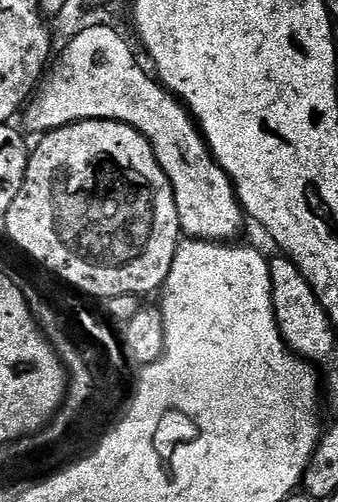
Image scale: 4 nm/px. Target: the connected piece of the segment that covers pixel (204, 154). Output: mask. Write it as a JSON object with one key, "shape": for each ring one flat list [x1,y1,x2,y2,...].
{"shape":[[94,24,76,33,70,45,59,56,57,53,36,98,24,109,26,124,42,134,81,120,119,120,131,124,150,143,164,174,172,182,182,232,199,240,237,241,244,213,229,174,207,148,186,105,147,72,138,65,129,42,116,29]]}

